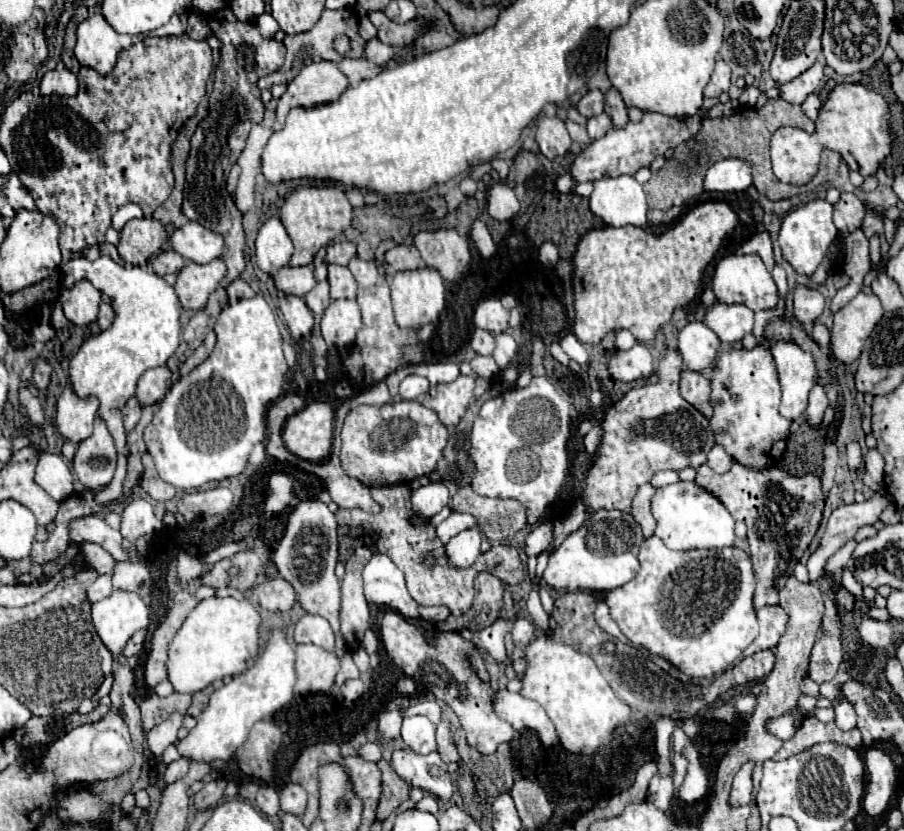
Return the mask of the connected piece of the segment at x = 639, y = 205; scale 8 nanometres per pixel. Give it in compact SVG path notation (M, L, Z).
M620 176L614 182L600 182L594 180L594 190L590 194L590 210L600 216L606 224L610 226L638 226L638 228L646 228L646 212L648 212L648 204L646 204L646 194L642 190L642 186L634 180L634 176Z

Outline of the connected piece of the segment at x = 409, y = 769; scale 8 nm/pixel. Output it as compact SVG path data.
M410 748L396 750L392 754L392 768L410 786L416 786L420 790L428 790L430 794L438 796L440 800L452 798L454 784L448 774L448 768L442 762L438 752L422 756L422 754L410 752Z

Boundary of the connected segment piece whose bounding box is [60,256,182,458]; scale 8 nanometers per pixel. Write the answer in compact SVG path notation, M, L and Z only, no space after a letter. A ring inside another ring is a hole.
M84 256L72 258L62 264L62 286L72 288L78 280L90 280L102 294L110 296L116 320L96 338L88 338L76 356L70 360L70 384L78 396L98 396L100 410L98 416L106 420L114 440L118 442L118 454L130 456L126 446L126 434L122 426L122 408L130 396L134 396L138 378L166 360L176 352L180 344L180 300L162 276L146 272L142 268L128 268L116 264L108 256L96 260L86 260Z

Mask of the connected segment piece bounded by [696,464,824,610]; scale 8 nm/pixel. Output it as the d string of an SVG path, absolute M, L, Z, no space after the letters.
M704 464L698 468L696 482L714 492L714 496L718 496L722 504L726 504L736 520L746 522L750 558L756 576L754 608L760 610L762 606L776 606L780 588L794 574L794 566L808 550L822 520L824 494L818 476L806 474L798 478L782 472L780 468L754 472L742 464L734 464L724 474L716 474Z

